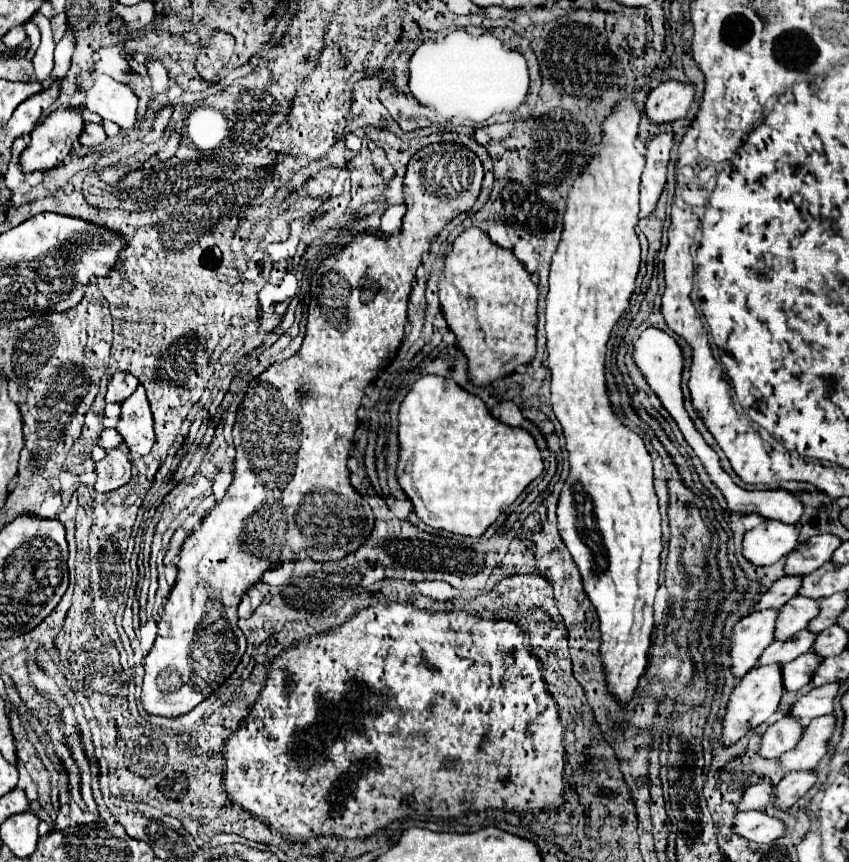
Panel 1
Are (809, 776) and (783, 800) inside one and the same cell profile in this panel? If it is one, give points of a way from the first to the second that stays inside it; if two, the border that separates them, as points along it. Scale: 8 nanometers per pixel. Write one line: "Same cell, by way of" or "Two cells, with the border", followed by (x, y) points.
Same cell, by way of (794, 786)

